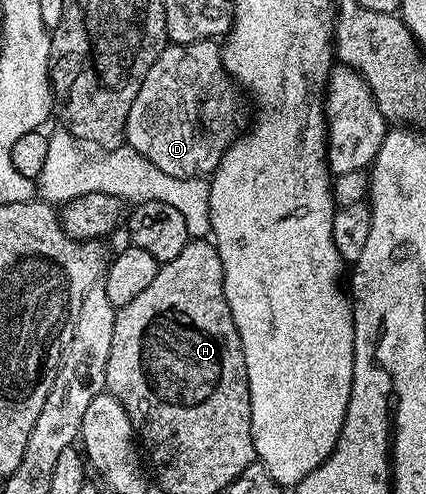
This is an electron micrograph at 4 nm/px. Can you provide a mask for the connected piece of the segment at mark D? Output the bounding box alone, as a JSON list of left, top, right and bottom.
[125,41,238,178]

